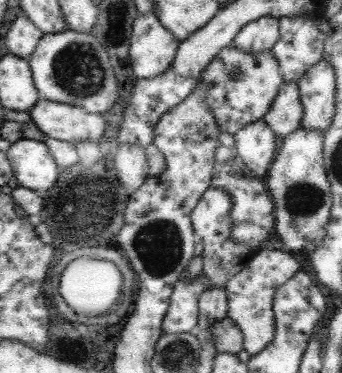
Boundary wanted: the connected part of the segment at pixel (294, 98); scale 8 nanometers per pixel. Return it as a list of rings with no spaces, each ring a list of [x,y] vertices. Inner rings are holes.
[[[284,81],[263,121],[275,132],[275,136],[284,138],[301,126],[303,115],[297,82]]]

